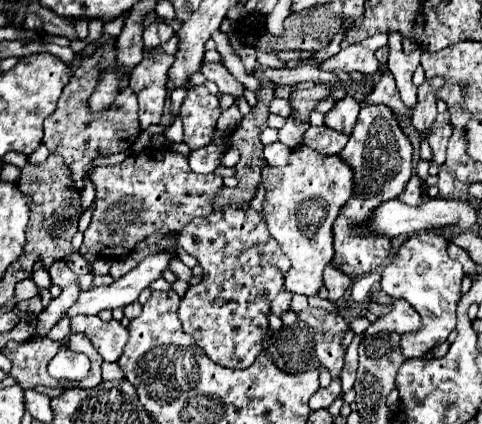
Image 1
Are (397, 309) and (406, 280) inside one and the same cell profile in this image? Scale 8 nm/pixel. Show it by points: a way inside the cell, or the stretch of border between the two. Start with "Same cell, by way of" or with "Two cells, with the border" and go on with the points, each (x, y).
Two cells, with the border (379, 289), (390, 298), (405, 300), (408, 304), (411, 304), (412, 308), (415, 308), (416, 312), (420, 313), (423, 321)

